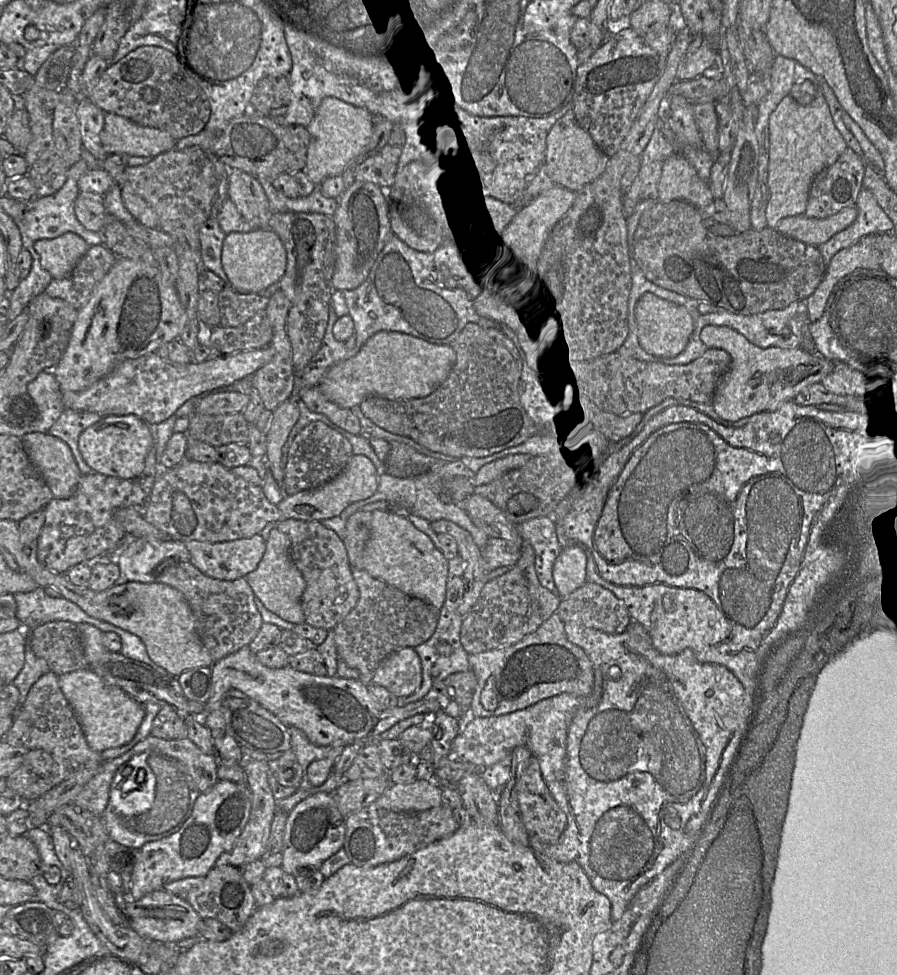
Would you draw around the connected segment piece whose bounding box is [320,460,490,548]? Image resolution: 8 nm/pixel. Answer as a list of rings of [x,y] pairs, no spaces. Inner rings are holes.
[[[461,460],[450,462],[438,462],[431,467],[431,470],[425,474],[411,476],[407,478],[396,478],[387,473],[378,473],[378,486],[376,492],[365,499],[356,501],[345,508],[338,516],[333,518],[324,519],[320,521],[323,525],[333,530],[344,540],[347,519],[359,511],[363,506],[378,500],[392,501],[389,503],[393,506],[385,510],[393,510],[393,508],[404,508],[409,513],[422,517],[430,523],[437,520],[445,519],[452,521],[468,531],[473,540],[480,548],[484,547],[489,536],[479,527],[477,527],[467,512],[458,504],[452,502],[451,497],[447,493],[442,493],[442,480],[453,479],[454,477],[472,476],[476,472],[472,472],[467,468]]]

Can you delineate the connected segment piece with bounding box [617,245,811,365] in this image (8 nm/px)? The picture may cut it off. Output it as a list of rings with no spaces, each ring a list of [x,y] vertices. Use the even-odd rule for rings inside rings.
[[[631,245],[631,257],[630,257],[630,266],[631,266],[631,276],[632,276],[632,285],[631,291],[629,295],[628,301],[628,325],[629,325],[629,334],[623,343],[623,345],[617,350],[620,356],[627,356],[630,358],[642,360],[642,361],[657,361],[658,359],[662,359],[663,363],[667,365],[684,365],[688,364],[699,357],[701,357],[708,347],[701,340],[701,332],[702,329],[707,325],[715,325],[715,326],[727,326],[729,328],[734,329],[738,333],[742,334],[749,342],[754,344],[759,348],[768,348],[768,347],[779,347],[786,349],[793,349],[800,347],[800,343],[802,340],[802,335],[810,325],[810,319],[808,314],[808,308],[805,300],[797,301],[786,308],[777,309],[777,310],[769,310],[762,313],[752,314],[752,315],[739,315],[733,314],[726,310],[720,312],[712,312],[705,315],[699,313],[699,301],[684,296],[669,290],[666,290],[653,282],[649,281],[640,267],[638,266],[636,259],[633,255],[633,245]],[[645,293],[652,293],[659,298],[664,300],[673,302],[680,306],[683,306],[687,309],[694,320],[694,331],[690,337],[690,340],[685,347],[685,349],[679,353],[678,355],[671,358],[658,358],[648,354],[639,344],[637,338],[637,324],[635,318],[635,307],[639,298]],[[785,328],[790,330],[790,334],[785,336],[783,331]]]

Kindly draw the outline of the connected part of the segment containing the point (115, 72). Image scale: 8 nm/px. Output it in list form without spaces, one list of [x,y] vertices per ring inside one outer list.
[[[141,46],[108,66],[90,92],[80,90],[80,101],[87,97],[104,113],[125,117],[139,125],[168,132],[174,139],[199,133],[209,120],[211,107],[208,96],[186,65],[172,52],[157,46]]]

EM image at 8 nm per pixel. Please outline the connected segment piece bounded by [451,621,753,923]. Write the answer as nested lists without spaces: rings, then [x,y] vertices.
[[[565,623],[567,638],[581,647],[589,657],[594,669],[594,686],[588,696],[563,693],[542,700],[527,708],[505,715],[492,717],[475,717],[453,740],[451,752],[454,757],[474,764],[478,769],[487,768],[510,755],[517,746],[530,749],[540,764],[543,779],[550,793],[567,816],[567,826],[556,844],[543,843],[538,837],[529,835],[530,847],[552,860],[558,862],[575,862],[583,869],[596,891],[605,895],[611,904],[612,923],[624,914],[635,894],[679,856],[687,855],[695,844],[707,820],[712,805],[718,795],[723,778],[732,764],[738,747],[745,733],[746,726],[753,714],[749,695],[737,677],[725,666],[703,663],[696,659],[690,649],[673,655],[657,651],[652,641],[642,640],[638,635],[610,634],[581,623]]]

